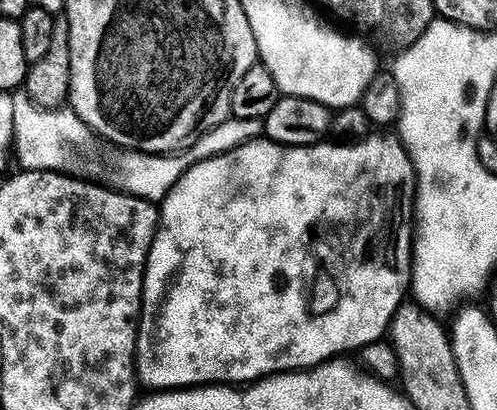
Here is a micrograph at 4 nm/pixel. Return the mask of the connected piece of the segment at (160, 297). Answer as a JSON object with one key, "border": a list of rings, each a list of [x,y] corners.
{"border":[[[253,140],[245,142],[236,150],[228,154],[218,155],[216,158],[206,159],[190,167],[176,185],[168,191],[162,199],[160,210],[160,228],[156,231],[156,239],[152,241],[152,251],[148,257],[148,270],[144,273],[144,308],[140,312],[140,335],[136,337],[136,377],[141,387],[149,386],[152,392],[171,392],[174,390],[186,390],[201,386],[214,386],[217,384],[255,384],[265,378],[271,378],[278,374],[290,374],[301,370],[314,370],[323,366],[325,362],[331,362],[341,357],[338,353],[338,300],[340,300],[340,258],[334,252],[334,238],[336,236],[362,236],[368,238],[368,194],[350,194],[350,180],[342,180],[342,164],[326,164],[326,144],[314,146],[277,145],[269,140]]]}

